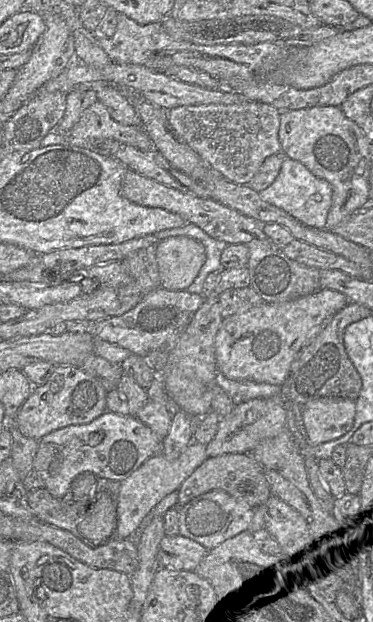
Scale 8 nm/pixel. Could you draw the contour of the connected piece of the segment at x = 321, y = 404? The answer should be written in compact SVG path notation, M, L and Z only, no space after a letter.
M322 397L309 401L302 408L302 426L307 443L319 445L338 439L352 427L355 400Z

